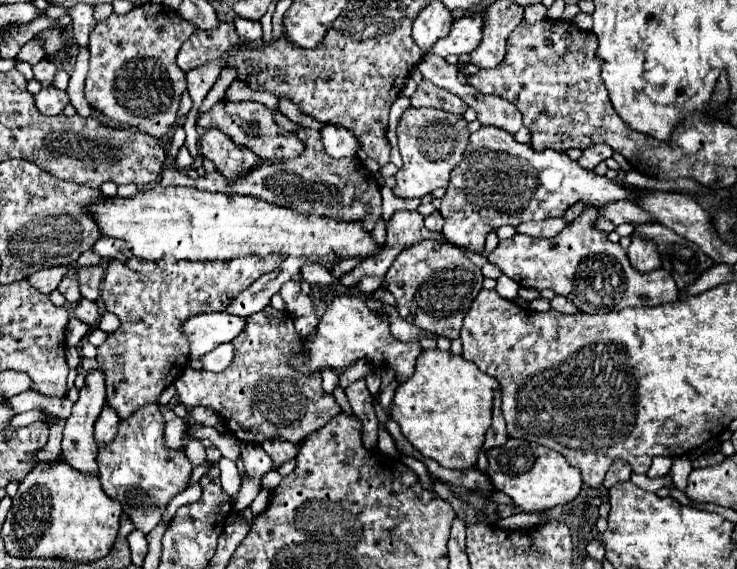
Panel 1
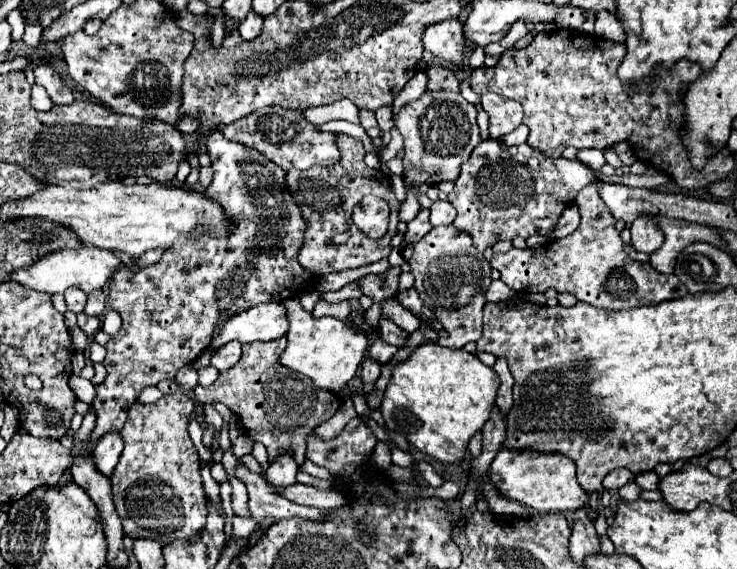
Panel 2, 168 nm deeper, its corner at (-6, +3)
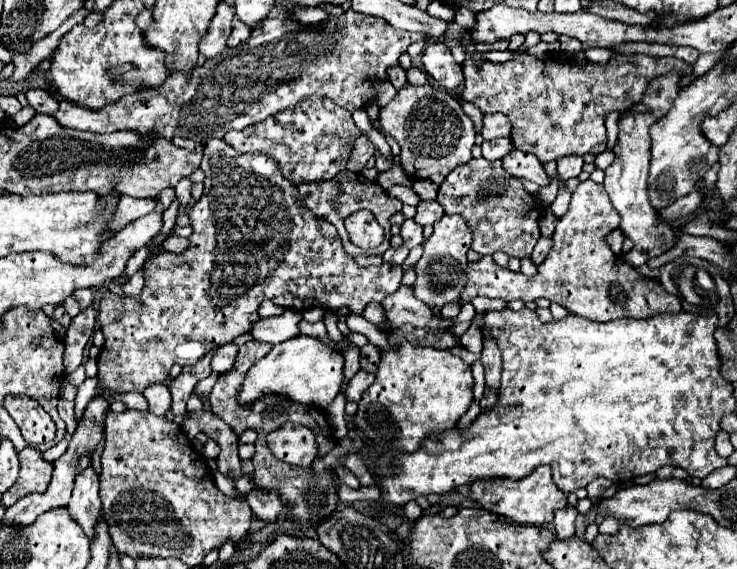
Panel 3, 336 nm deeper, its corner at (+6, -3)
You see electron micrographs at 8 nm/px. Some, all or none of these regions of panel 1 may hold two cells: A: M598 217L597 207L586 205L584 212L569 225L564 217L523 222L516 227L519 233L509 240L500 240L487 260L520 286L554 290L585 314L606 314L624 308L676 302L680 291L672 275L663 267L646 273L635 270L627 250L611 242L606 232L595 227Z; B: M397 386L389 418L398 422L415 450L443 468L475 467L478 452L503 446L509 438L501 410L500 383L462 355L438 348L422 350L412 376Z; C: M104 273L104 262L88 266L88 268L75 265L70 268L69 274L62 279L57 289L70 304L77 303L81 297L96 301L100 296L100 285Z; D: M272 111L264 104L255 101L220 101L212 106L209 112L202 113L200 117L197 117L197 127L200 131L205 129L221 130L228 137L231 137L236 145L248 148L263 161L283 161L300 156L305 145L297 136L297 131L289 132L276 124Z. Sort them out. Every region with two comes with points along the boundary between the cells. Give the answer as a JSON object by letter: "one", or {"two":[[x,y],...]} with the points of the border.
{"A":{"two":[[567,227],[564,227],[552,237],[534,237],[526,233],[518,233]]},"B":{"two":[[500,389],[492,398],[491,420],[484,434],[483,448]]},"C":{"two":[[74,267],[77,282],[81,296]]},"D":"one"}

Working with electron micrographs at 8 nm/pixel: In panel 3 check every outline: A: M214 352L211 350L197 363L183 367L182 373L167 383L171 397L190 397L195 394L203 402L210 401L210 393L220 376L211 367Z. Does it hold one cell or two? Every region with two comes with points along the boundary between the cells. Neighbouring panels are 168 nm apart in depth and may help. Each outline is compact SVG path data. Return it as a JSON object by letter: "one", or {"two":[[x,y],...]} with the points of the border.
{"A":{"two":[[213,371],[193,387],[194,393]]}}

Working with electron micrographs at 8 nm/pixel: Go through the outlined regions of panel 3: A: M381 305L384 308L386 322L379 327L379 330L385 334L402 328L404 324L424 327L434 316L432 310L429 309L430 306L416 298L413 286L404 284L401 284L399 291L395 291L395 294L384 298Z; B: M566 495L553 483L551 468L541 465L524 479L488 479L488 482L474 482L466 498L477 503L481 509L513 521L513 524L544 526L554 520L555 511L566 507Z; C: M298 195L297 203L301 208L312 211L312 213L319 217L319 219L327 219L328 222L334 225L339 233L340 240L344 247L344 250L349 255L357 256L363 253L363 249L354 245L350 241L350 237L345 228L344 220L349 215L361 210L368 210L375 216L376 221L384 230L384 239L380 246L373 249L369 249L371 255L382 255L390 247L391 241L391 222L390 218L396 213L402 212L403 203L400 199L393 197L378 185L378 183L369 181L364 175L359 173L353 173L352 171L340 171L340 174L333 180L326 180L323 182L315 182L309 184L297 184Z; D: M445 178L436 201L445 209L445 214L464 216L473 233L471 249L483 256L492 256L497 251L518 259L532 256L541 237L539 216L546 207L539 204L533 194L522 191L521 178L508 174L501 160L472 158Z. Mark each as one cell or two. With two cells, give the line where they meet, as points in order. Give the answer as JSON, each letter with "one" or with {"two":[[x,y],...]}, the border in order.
{"A":"one","B":"one","C":"one","D":"one"}

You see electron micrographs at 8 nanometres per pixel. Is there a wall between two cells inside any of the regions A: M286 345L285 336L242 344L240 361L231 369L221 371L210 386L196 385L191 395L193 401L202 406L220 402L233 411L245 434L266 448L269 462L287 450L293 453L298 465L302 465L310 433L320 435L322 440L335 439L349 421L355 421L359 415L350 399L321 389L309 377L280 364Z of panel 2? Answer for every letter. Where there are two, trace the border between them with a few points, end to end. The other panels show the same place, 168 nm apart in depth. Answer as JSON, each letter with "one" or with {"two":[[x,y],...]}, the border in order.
{"A":{"two":[[343,398],[338,410],[330,418],[323,420],[312,432]]}}

